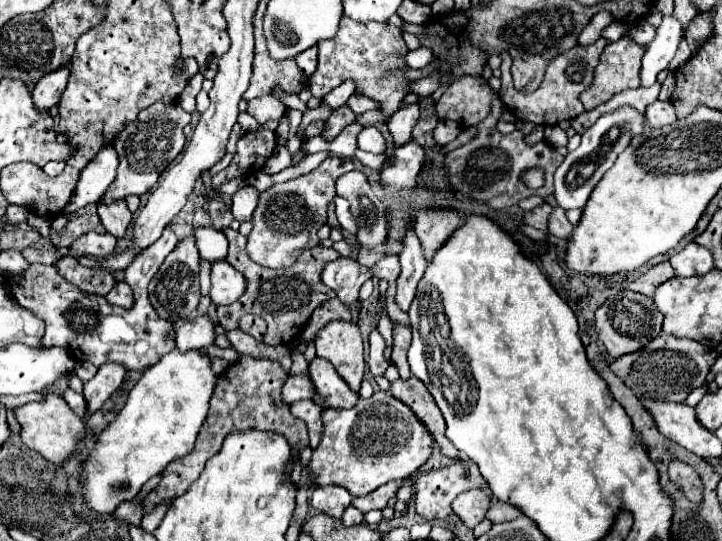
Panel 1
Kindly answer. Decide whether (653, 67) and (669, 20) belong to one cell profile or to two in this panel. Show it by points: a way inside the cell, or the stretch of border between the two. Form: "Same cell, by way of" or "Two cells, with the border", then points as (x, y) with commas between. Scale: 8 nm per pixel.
Same cell, by way of (662, 44)

